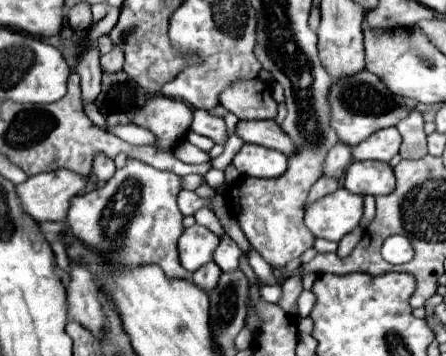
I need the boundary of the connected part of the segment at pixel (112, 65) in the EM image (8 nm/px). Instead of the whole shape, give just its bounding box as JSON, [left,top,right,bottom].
[101,47,123,73]

